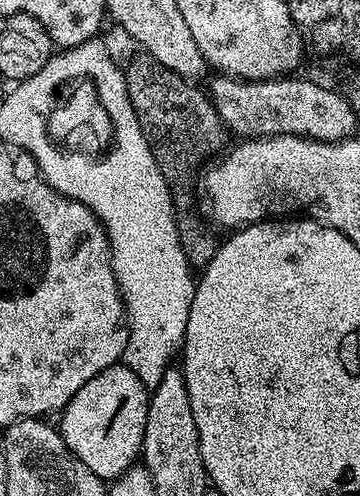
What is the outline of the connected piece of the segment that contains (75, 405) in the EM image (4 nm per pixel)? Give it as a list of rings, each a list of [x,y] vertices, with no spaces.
[[[123,362],[114,364],[106,370],[102,370],[102,374],[90,378],[90,382],[86,382],[86,386],[82,386],[82,390],[78,390],[78,394],[74,394],[74,398],[62,409],[58,431],[74,455],[80,452],[77,457],[82,462],[92,460],[92,452],[96,452],[96,456],[103,456],[105,460],[110,456],[115,456],[115,461],[119,462],[120,444],[124,444],[124,452],[132,452],[132,444],[136,444],[136,440],[144,443],[149,395],[149,389],[145,388],[144,383],[138,378],[138,374],[134,374],[134,370],[130,370]]]

